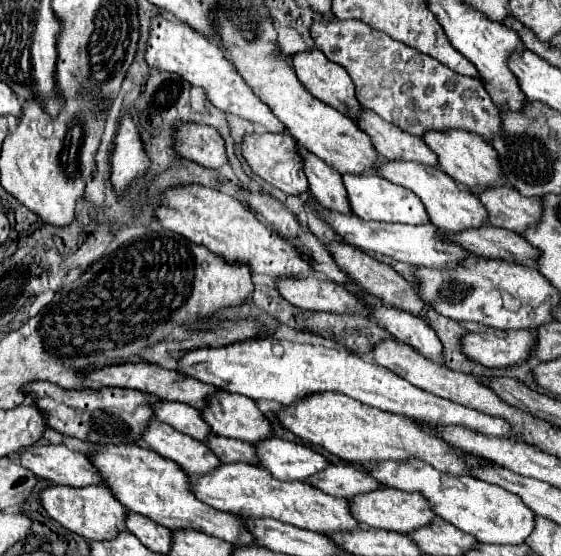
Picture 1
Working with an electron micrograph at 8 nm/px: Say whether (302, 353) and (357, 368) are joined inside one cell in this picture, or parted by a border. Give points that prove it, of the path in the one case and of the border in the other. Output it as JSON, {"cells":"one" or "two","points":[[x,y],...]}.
{"cells":"one","points":[[329,362]]}

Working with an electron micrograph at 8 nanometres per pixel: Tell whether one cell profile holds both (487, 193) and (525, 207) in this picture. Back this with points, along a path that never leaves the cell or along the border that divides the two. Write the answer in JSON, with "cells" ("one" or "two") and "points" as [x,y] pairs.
{"cells":"one","points":[[497,194]]}

